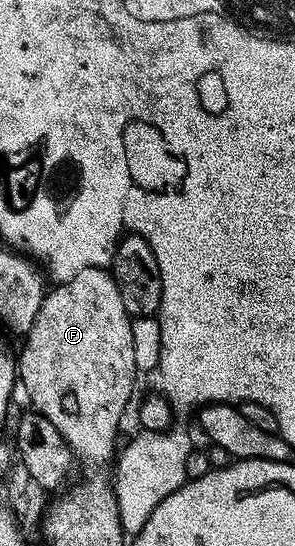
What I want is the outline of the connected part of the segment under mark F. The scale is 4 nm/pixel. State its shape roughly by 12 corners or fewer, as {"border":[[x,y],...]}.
{"border":[[113,273],[47,293],[16,374],[75,459],[116,458],[140,374]]}

